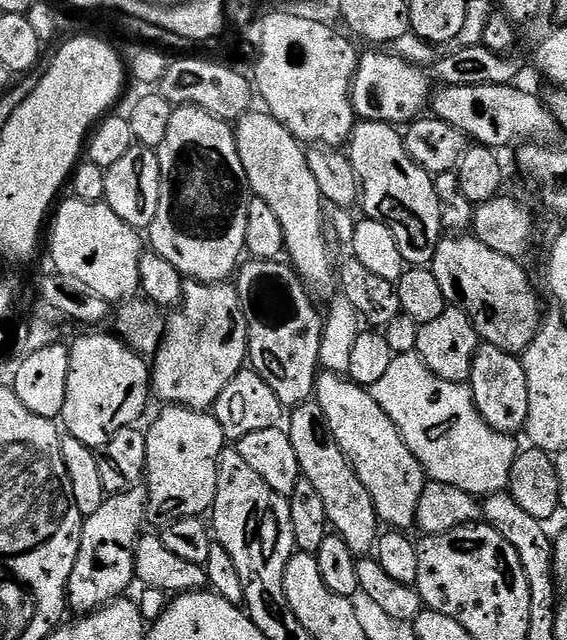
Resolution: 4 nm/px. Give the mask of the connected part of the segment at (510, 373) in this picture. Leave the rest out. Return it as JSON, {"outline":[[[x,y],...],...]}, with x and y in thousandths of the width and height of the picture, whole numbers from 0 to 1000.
{"outline":[[[845,536],[832,559],[832,578],[825,595],[836,633],[871,675],[914,678],[931,659],[931,591],[924,584],[919,561],[905,550],[882,547],[882,541]]]}

